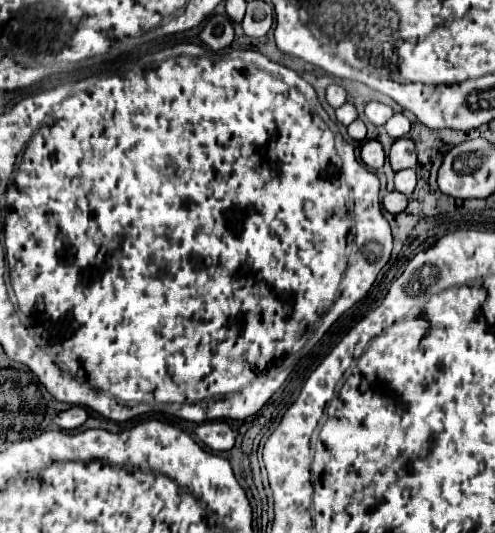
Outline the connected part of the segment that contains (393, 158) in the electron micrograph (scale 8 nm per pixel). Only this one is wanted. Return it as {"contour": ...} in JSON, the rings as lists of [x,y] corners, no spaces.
{"contour":[[[401,137],[393,143],[389,151],[389,161],[393,171],[401,169],[411,169],[417,165],[417,153],[415,153],[415,143],[409,137]]]}

